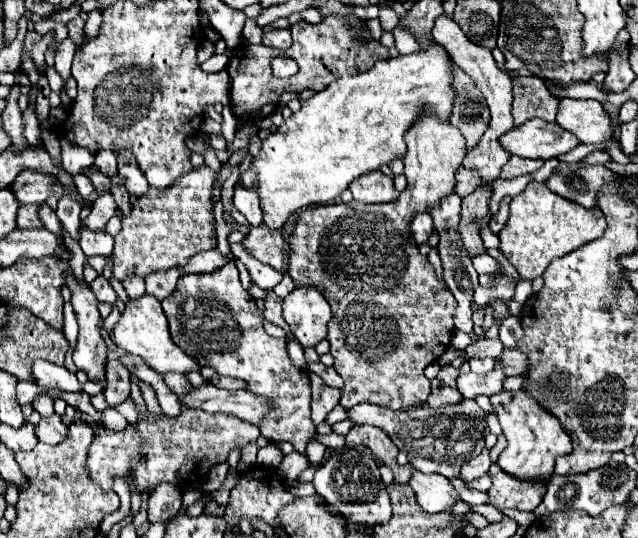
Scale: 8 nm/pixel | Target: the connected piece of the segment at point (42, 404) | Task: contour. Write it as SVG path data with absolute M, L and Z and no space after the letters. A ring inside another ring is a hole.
M40 394L36 400L34 400L34 410L40 412L40 416L52 416L54 414L54 408L52 408L52 398L46 396L46 394Z

